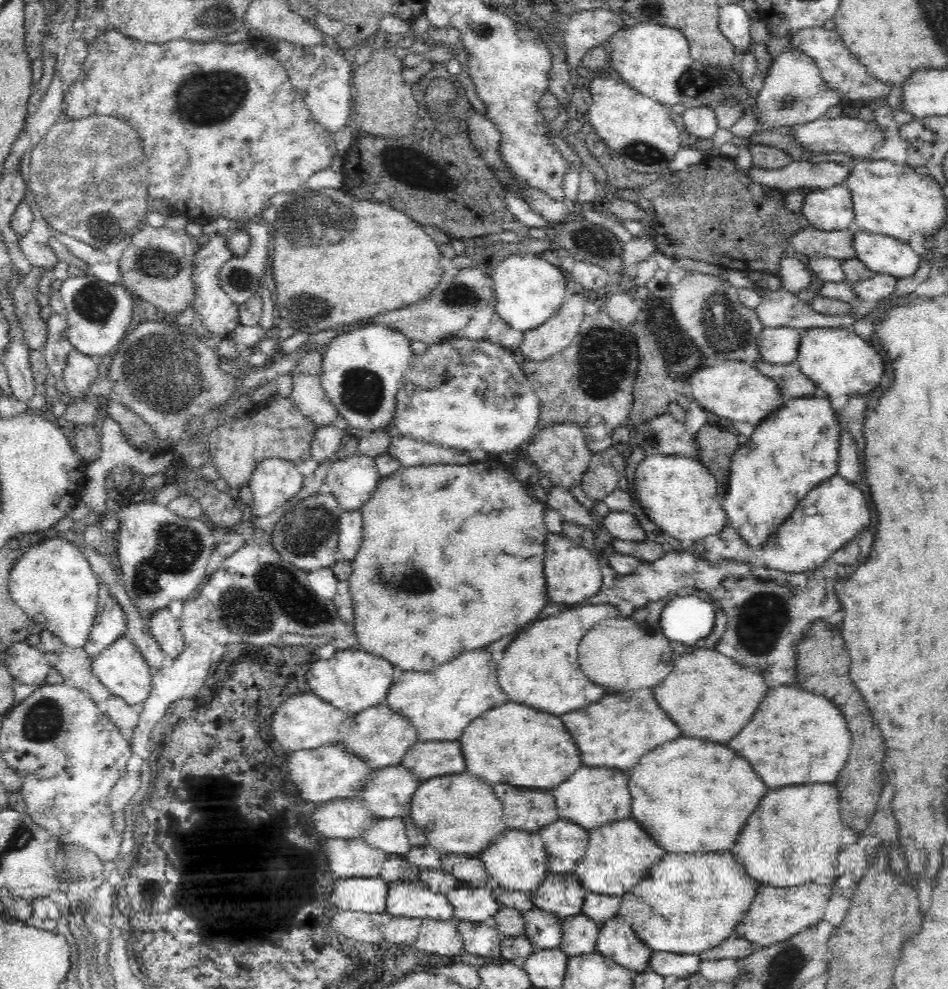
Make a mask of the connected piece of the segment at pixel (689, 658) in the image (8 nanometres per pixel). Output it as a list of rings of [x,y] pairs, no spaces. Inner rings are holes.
[[[698,648],[694,654],[680,656],[674,664],[672,674],[654,688],[658,706],[662,710],[668,710],[668,714],[684,728],[682,732],[712,740],[732,740],[750,722],[764,694],[766,684],[760,674],[754,674],[708,648]],[[710,710],[722,710],[720,720],[718,714]]]

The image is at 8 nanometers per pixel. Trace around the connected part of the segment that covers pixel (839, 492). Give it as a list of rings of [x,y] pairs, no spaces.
[[[836,474],[818,484],[818,488],[814,488],[806,495],[806,500],[802,500],[794,516],[790,516],[790,520],[782,526],[782,532],[777,531],[778,538],[770,536],[768,544],[764,548],[758,548],[758,552],[754,552],[754,558],[770,565],[770,568],[778,568],[784,572],[815,569],[831,557],[832,552],[840,550],[860,532],[868,530],[870,524],[872,524],[872,508],[862,488],[854,486],[852,482]]]

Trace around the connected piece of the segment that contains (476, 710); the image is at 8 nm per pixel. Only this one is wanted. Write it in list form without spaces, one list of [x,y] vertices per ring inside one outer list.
[[[486,650],[464,652],[428,672],[404,671],[391,684],[385,703],[414,726],[418,741],[459,740],[474,718],[508,702],[508,696],[496,682],[496,668],[492,654]]]

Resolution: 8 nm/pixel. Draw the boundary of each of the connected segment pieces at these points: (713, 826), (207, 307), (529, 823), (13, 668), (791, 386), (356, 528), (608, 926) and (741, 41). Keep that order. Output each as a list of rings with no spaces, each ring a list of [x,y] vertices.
[[[678,738],[640,758],[630,774],[631,816],[668,852],[730,850],[766,786],[746,760],[710,740]]]
[[[211,234],[208,243],[198,248],[195,257],[194,275],[197,300],[192,304],[196,315],[202,320],[207,334],[216,334],[229,338],[234,327],[239,323],[239,308],[220,286],[221,269],[234,257],[235,251],[229,246],[229,238],[220,234]]]
[[[496,784],[494,792],[504,802],[508,829],[540,831],[541,828],[559,819],[556,801],[548,792],[534,790],[524,792],[522,787],[514,788],[510,784]]]
[[[27,640],[14,642],[4,656],[4,665],[16,682],[32,686],[42,686],[48,670],[52,668],[47,653],[32,646]]]
[[[763,360],[756,362],[754,367],[760,369],[762,374],[774,378],[778,385],[784,389],[784,394],[789,399],[796,399],[797,397],[815,398],[817,384],[802,372],[797,361],[788,364],[776,364]]]
[[[361,509],[346,511],[339,520],[338,552],[340,559],[352,560],[362,542],[363,516]]]
[[[621,916],[601,924],[596,950],[628,970],[642,973],[650,969],[653,950],[638,940]]]
[[[726,3],[719,7],[719,26],[723,36],[734,43],[734,49],[742,57],[751,41],[751,18],[740,3]]]

